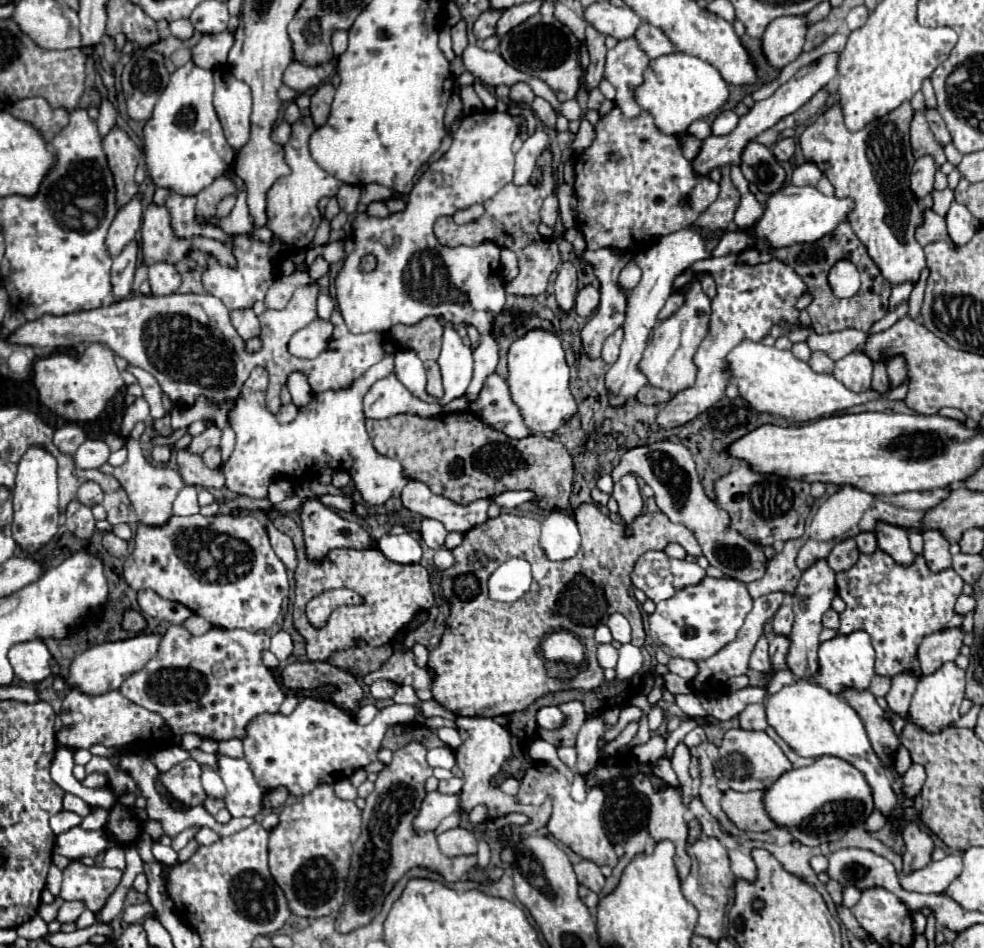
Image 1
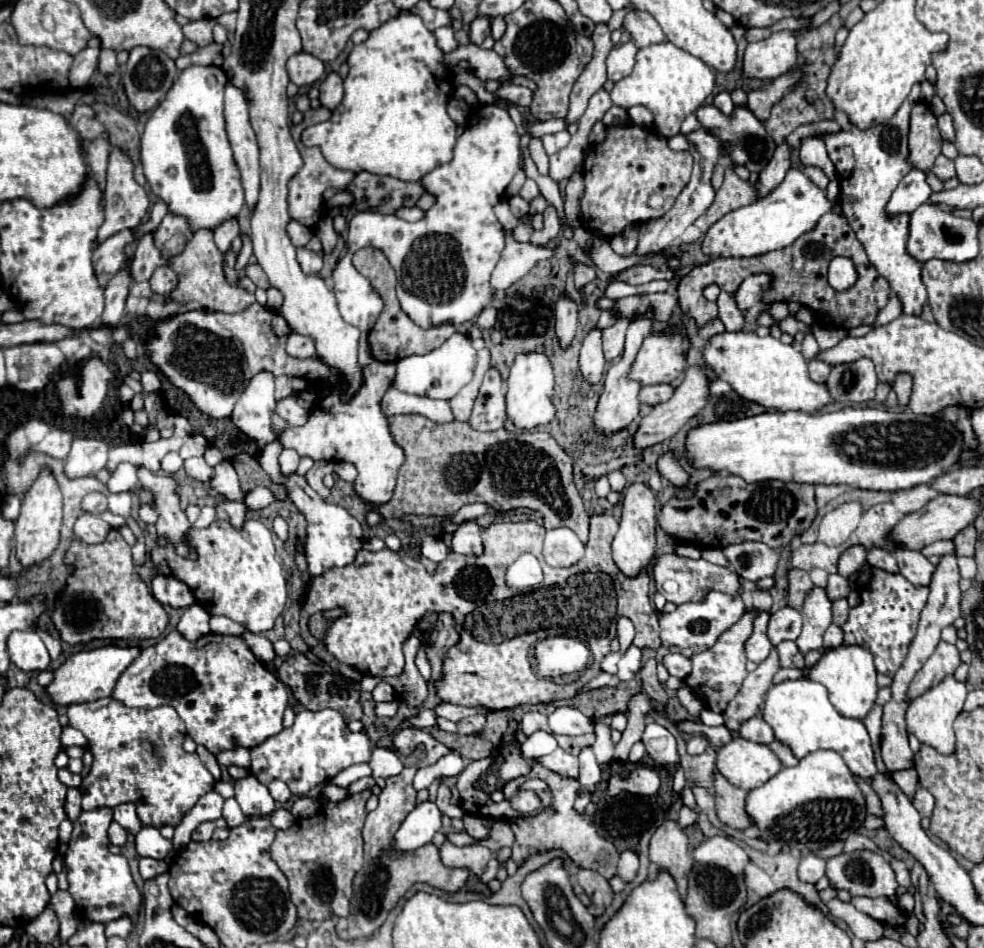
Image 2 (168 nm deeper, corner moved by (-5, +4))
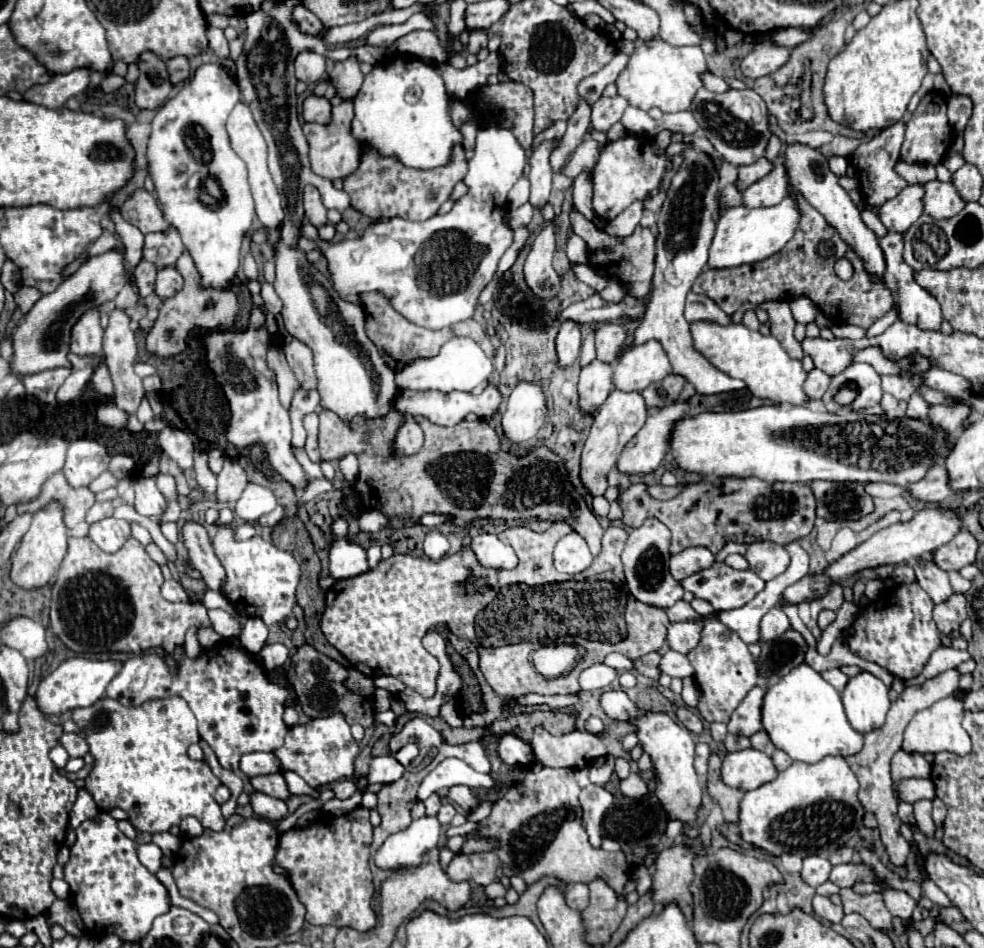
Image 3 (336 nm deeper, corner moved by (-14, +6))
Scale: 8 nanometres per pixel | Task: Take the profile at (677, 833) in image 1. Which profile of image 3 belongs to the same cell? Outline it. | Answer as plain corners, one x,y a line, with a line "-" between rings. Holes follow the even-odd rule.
685,845
667,847
661,851
657,865
655,865
655,875
653,875
653,903
659,903
659,905
677,903
687,921
691,921
691,915
693,915
693,909
691,909
693,897
689,893
689,885
693,881
693,867
691,867
693,859
695,855

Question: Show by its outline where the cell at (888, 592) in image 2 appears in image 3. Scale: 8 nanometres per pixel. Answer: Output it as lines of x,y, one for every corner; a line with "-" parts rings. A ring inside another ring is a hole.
903,583
891,587
883,591
883,595
873,603
873,609
859,613
851,627
851,633
847,633
849,639
845,635
845,641
849,643
853,655
881,665
893,677
917,677
929,661
931,653
941,647
939,629
933,621
931,611
933,601
923,589
919,589
917,583

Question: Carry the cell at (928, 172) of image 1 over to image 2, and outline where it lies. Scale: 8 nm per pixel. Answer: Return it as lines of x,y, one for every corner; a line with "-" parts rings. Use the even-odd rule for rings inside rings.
912,169
902,183
896,187
896,191
892,193
886,211
890,215
898,215
898,213
912,213
916,211
922,203
928,203
932,195
932,189
926,181
926,171
920,169

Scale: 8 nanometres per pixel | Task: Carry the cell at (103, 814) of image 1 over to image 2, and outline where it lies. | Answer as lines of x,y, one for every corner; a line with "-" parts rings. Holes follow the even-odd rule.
110,807
82,811
80,817
74,821
74,831
68,841
68,851
64,853
66,875
70,885
68,891
74,897
80,915
90,921
108,923
122,917
124,913
128,913
136,921
142,897
130,875
128,861
122,855
112,855
106,849
106,845
102,845
102,833
108,833
110,823
112,823

